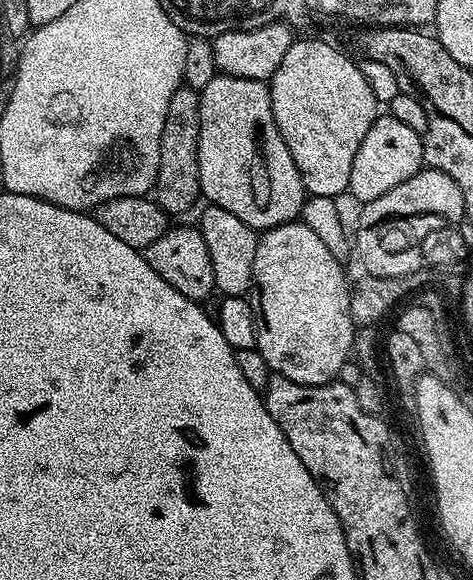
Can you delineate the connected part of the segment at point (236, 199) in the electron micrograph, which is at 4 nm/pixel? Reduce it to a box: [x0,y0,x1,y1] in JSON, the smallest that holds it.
[199,74,305,230]

